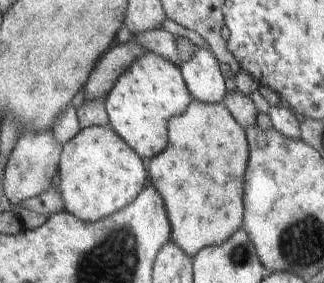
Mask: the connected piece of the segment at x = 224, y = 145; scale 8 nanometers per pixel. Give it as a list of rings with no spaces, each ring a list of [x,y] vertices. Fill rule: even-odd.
[[[195,99],[183,114],[170,118],[167,132],[168,147],[151,159],[148,174],[164,202],[171,227],[171,242],[193,258],[202,248],[222,245],[234,232],[243,228],[244,176],[249,162],[247,137],[223,103],[204,103]]]

